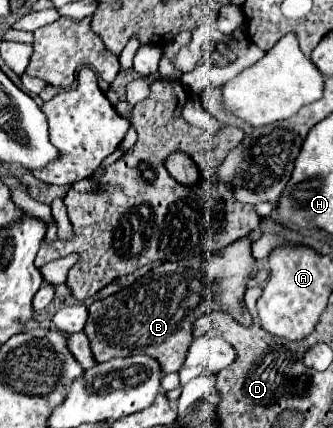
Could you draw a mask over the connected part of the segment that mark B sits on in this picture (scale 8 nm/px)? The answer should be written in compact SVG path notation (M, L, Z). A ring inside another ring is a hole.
M240 239L220 253L198 255L178 263L162 263L138 279L132 287L118 291L88 307L88 323L84 333L90 339L92 355L98 363L112 357L148 355L156 359L162 373L174 373L184 363L192 341L192 323L212 311L226 311L238 323L250 325L250 313L244 307L248 275L256 271L252 243Z

